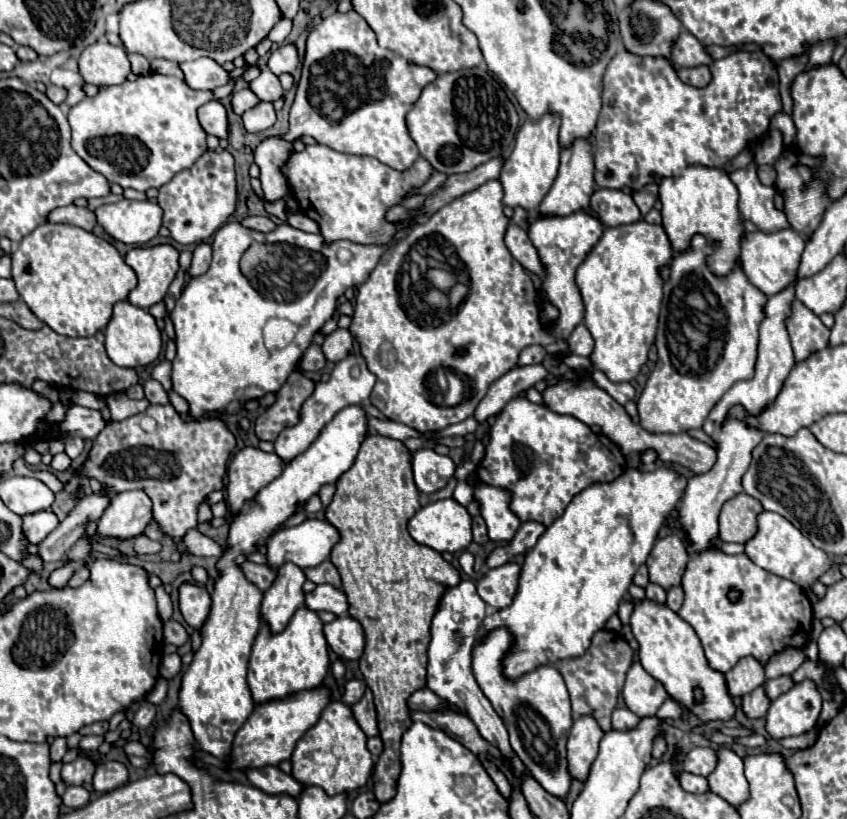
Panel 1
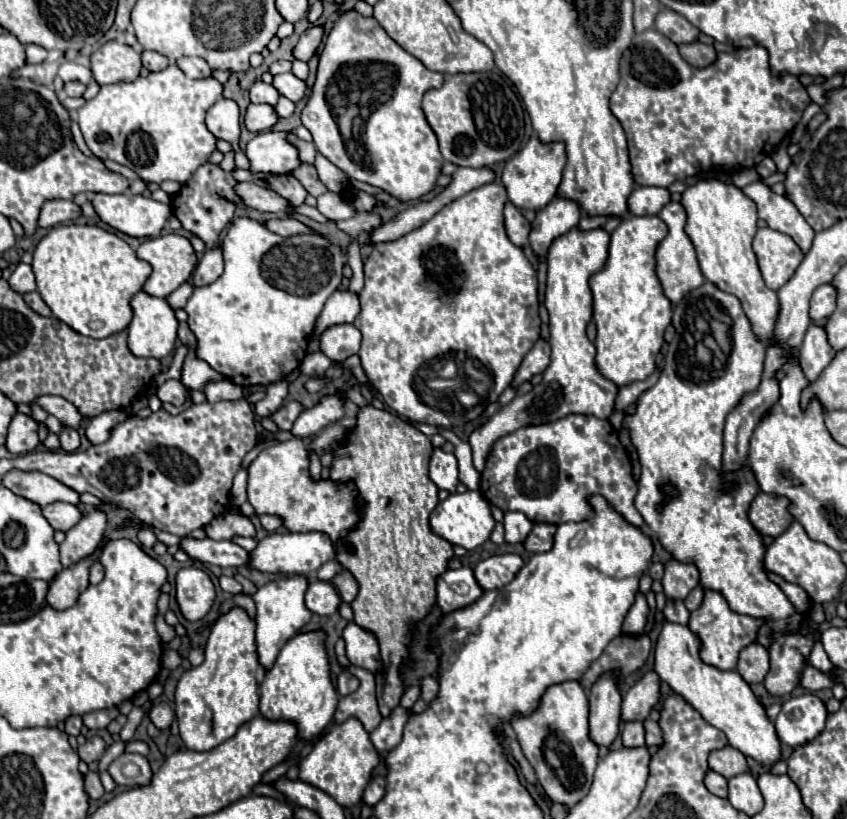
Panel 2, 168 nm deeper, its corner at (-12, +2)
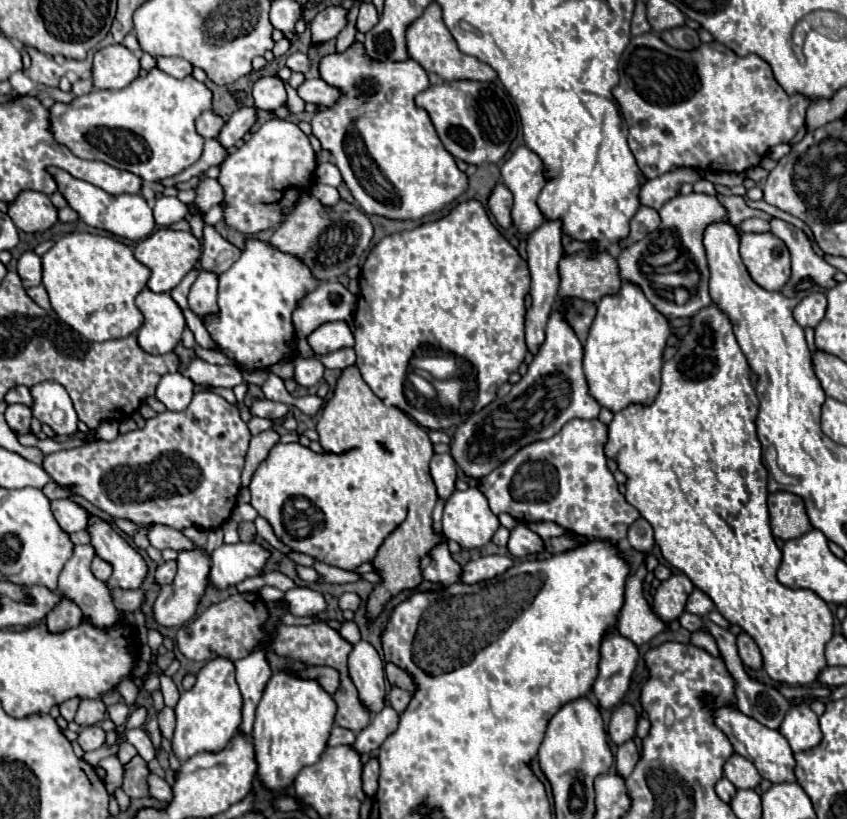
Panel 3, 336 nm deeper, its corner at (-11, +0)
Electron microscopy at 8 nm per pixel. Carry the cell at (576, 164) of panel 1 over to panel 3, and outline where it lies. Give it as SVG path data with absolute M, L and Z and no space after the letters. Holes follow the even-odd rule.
M545 221L527 239L527 263L529 263L529 271L531 271L531 299L533 301L525 315L525 339L527 339L527 347L531 353L535 353L545 339L545 325L547 325L549 313L553 309L553 303L557 299L557 291L559 291L561 255L563 255L563 251L561 251L561 223Z

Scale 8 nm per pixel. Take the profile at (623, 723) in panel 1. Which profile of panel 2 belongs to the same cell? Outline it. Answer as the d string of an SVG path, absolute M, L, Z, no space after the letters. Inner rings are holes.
M626 721L622 727L622 741L626 747L640 747L644 743L644 723Z

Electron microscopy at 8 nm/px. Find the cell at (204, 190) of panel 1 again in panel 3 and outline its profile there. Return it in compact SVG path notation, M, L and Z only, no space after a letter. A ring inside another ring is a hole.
M213 227L203 229L203 255L201 255L203 271L221 275L237 261L239 255L241 255L241 249L237 249L233 243L223 239Z

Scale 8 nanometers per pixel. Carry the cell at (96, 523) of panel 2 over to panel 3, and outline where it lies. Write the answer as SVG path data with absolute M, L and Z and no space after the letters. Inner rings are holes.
M77 545L75 551L73 551L73 557L65 563L65 567L63 567L61 575L59 575L57 591L59 591L59 595L63 599L69 599L75 605L79 605L79 609L83 611L83 617L91 625L95 625L95 627L113 627L117 623L117 609L115 609L113 601L111 601L109 587L103 581L95 579L91 569L89 569L93 557L95 557L95 549L91 545Z

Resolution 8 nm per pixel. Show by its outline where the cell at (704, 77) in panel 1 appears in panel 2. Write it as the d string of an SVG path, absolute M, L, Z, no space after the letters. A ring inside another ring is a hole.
M690 43L690 45L680 45L680 55L694 67L702 69L708 67L710 63L714 63L714 59L718 57L718 53L714 51L712 45L704 45L704 43Z

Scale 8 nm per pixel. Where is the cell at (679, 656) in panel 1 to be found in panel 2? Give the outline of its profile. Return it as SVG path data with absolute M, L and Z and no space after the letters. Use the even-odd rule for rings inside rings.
M662 623L662 631L656 641L654 671L666 681L678 695L682 695L710 725L722 729L730 745L744 755L750 755L762 765L770 765L780 757L780 741L774 725L768 721L764 707L756 701L748 683L738 675L738 671L722 671L710 667L698 659L698 635L690 631L688 625Z

